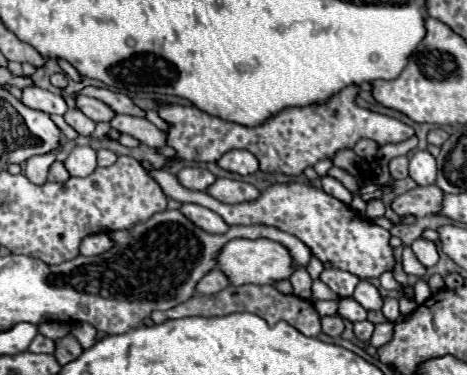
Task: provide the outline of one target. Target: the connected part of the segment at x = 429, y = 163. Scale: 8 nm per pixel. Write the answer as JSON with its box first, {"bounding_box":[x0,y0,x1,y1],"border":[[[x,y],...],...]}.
{"bounding_box":[409,151,437,185],"border":[[[417,151],[409,159],[409,177],[417,185],[433,185],[435,175],[437,175],[437,167],[435,167],[435,159],[429,151]]]}

